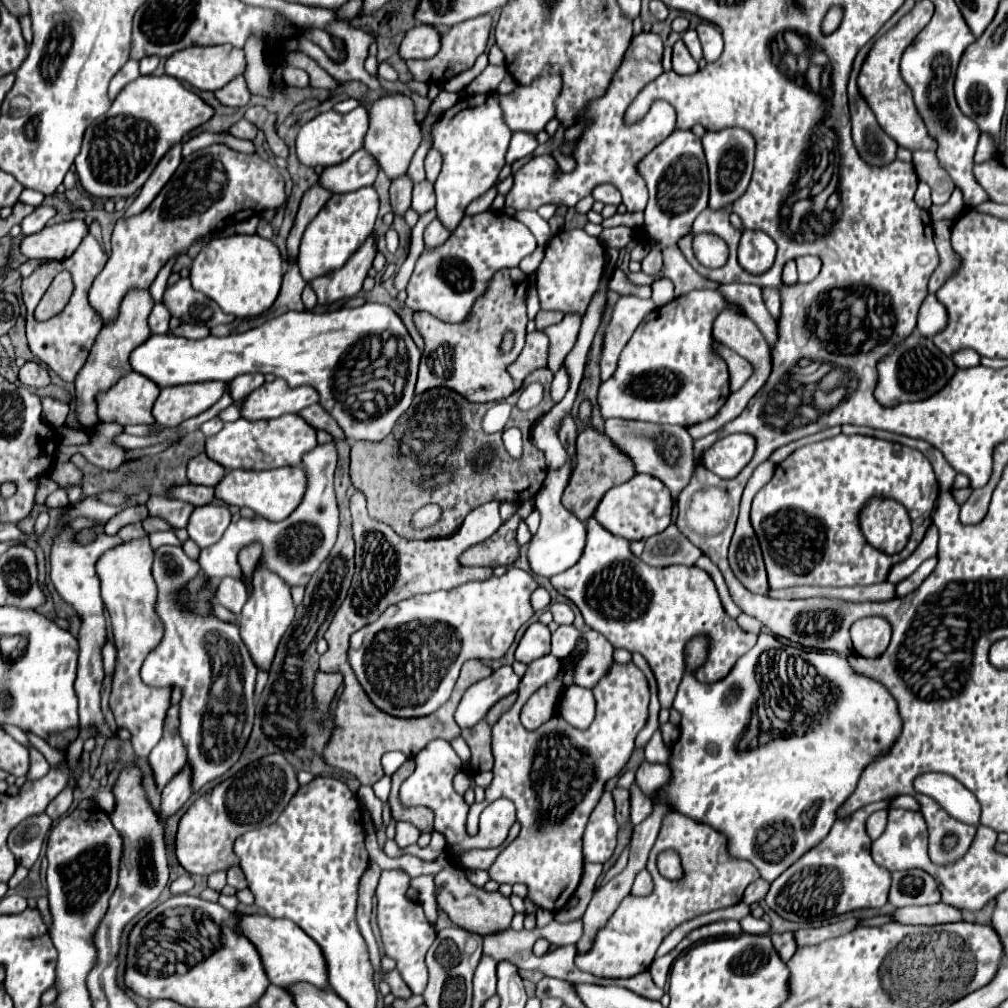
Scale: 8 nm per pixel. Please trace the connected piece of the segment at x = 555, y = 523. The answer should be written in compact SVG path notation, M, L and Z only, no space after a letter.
M571 461L563 469L548 470L545 483L535 497L535 505L541 511L541 525L539 525L537 533L531 537L529 563L531 563L531 569L543 577L553 577L553 575L573 567L585 549L585 537L587 537L585 523L579 521L571 511L567 511L561 505L561 493L568 485L570 476Z

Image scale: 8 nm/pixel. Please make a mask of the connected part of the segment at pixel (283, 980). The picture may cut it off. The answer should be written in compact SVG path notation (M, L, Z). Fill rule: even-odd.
M245 915L241 917L241 929L243 929L243 935L247 935L261 951L263 967L273 985L293 987L297 983L309 983L317 989L329 989L327 961L323 957L321 947L293 921L273 919L267 915Z

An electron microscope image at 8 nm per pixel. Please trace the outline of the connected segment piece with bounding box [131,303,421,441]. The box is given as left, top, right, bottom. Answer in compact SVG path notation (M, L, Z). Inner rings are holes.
M365 303L361 307L343 307L327 313L313 313L313 311L289 311L285 315L273 317L265 321L261 327L249 329L245 333L231 333L227 337L207 337L201 341L191 341L185 337L177 337L173 333L165 335L151 335L141 347L137 347L131 355L131 367L133 371L149 377L159 387L171 387L171 385L185 385L185 383L199 383L199 381L233 381L237 375L245 373L261 373L261 375L275 375L279 379L285 379L289 387L301 387L311 385L317 389L321 397L321 405L325 411L329 411L337 423L343 427L347 439L369 439L379 441L393 429L395 421L405 413L413 401L415 395L415 381L417 381L417 369L421 361L421 349L413 343L407 327L403 325L401 317L385 303ZM385 331L397 335L403 339L405 347L399 353L385 353L385 345L381 345ZM365 337L379 337L379 347L375 351L375 361L371 359L369 349L361 347ZM383 381L391 383L393 389L389 393L377 391L379 383Z

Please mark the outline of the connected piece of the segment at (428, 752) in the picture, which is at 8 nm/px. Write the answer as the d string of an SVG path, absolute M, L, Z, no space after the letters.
M443 739L429 741L427 747L415 755L415 763L417 763L417 769L403 781L403 785L399 789L399 801L405 806L425 805L425 807L433 809L435 831L441 831L445 835L449 855L457 855L459 851L469 851L469 849L495 847L495 845L483 845L483 839L475 839L475 837L467 835L467 831L465 831L465 817L467 817L469 807L451 785L455 773L461 771L461 767L463 767L463 761L451 749L449 741L443 741Z

